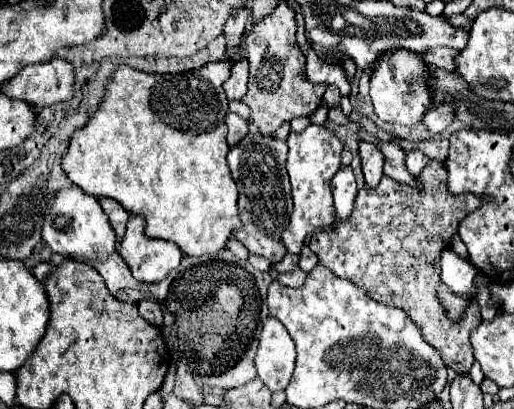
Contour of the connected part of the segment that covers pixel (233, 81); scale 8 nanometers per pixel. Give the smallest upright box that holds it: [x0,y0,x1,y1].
[223,56,249,100]

